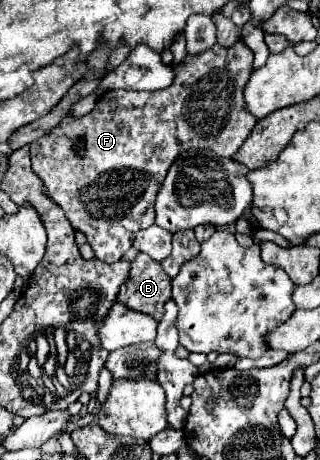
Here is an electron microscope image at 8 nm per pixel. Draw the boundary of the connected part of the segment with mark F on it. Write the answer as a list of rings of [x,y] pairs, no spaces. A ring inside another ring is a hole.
[[[237,42],[231,48],[215,44],[201,54],[187,54],[179,64],[179,76],[169,88],[157,92],[109,90],[97,100],[89,114],[83,118],[71,118],[67,114],[57,128],[29,144],[35,174],[43,180],[53,202],[63,208],[71,226],[87,236],[97,260],[109,264],[121,260],[133,246],[135,234],[153,224],[157,190],[169,166],[181,152],[189,148],[209,148],[219,156],[235,156],[257,124],[257,120],[243,110],[243,88],[251,72],[253,52],[245,42]]]

